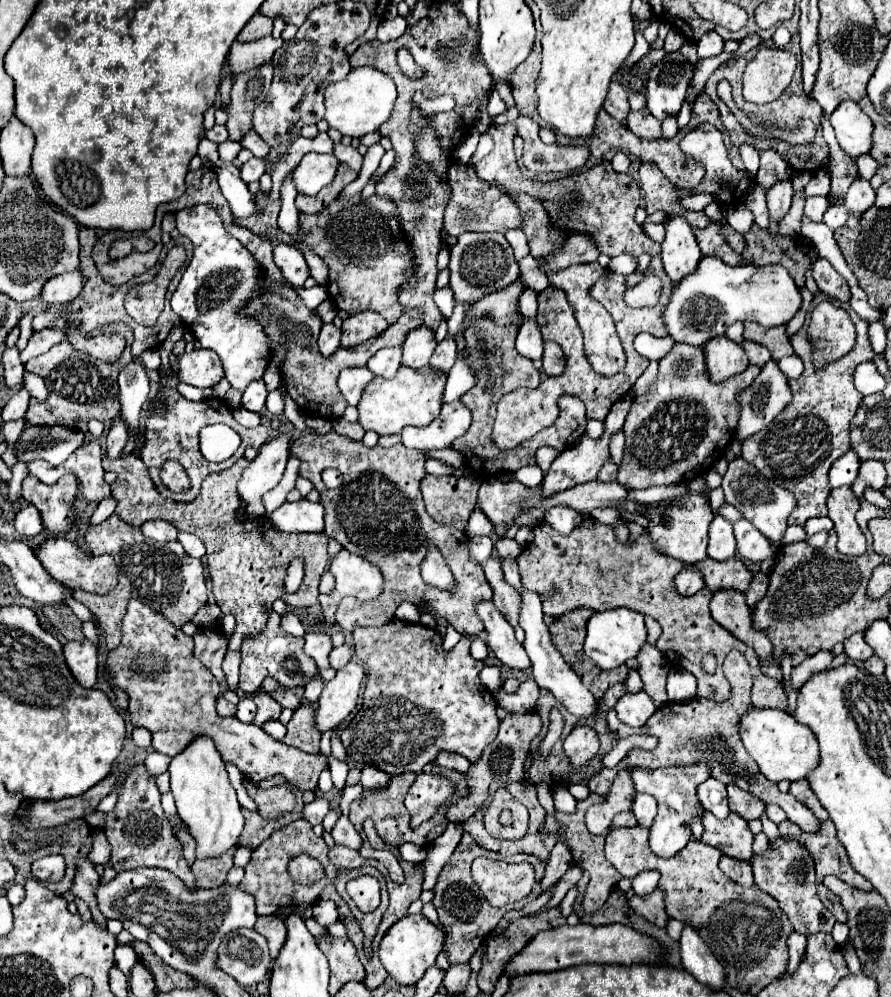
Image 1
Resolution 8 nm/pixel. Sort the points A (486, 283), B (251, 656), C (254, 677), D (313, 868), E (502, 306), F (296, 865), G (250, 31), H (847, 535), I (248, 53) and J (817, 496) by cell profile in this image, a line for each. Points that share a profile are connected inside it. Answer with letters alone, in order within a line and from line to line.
A
B C
D F
E
G
H
I
J

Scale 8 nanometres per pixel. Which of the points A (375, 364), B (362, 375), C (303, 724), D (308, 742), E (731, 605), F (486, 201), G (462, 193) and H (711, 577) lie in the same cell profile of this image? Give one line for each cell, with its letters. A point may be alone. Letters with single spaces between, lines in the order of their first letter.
A
B
C D
E
F G
H

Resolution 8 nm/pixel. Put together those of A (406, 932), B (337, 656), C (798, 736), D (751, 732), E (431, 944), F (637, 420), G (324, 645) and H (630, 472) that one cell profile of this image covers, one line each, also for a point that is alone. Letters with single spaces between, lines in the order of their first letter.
A E
B
C D
F H
G

